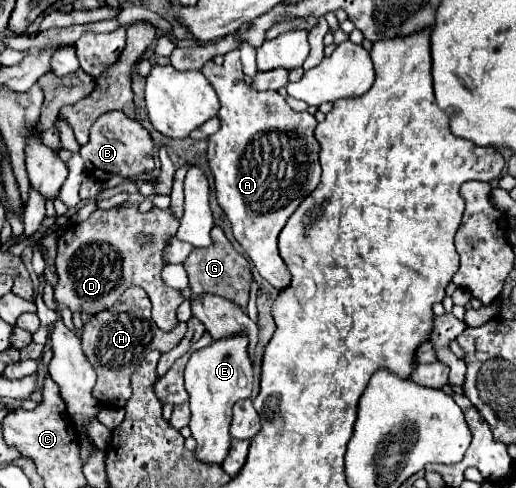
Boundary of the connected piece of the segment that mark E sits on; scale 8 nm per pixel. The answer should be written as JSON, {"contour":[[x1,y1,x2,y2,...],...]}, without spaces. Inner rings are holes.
{"contour":[[235,334,229,338,213,340,209,346,195,350,185,368,185,390,189,392,191,408,191,436,197,440,195,456,201,462,221,464,229,452,231,436,231,408,235,402,251,396,253,366,247,352,247,336]]}

